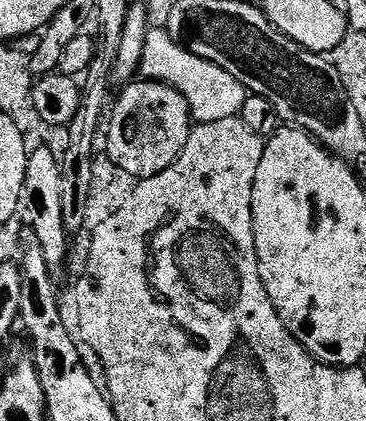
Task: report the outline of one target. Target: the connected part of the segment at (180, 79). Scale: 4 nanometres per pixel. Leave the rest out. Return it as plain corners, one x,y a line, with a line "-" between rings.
150,29
147,42
144,43
141,71
144,79
155,80
158,83
171,85
183,93
188,103
190,117
196,123
223,121
225,118
238,117
243,108
243,102
249,95
241,83
222,67
207,62
198,55
191,54
180,41
176,41
166,29

